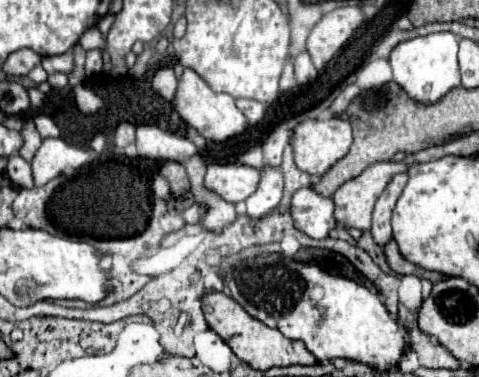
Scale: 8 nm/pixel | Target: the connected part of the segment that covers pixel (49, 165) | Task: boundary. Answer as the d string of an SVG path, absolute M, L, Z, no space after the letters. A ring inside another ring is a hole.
M95 134L89 144L67 144L61 138L45 138L41 148L37 150L31 170L35 186L43 186L55 176L71 176L83 164L95 160L105 148L105 134Z

